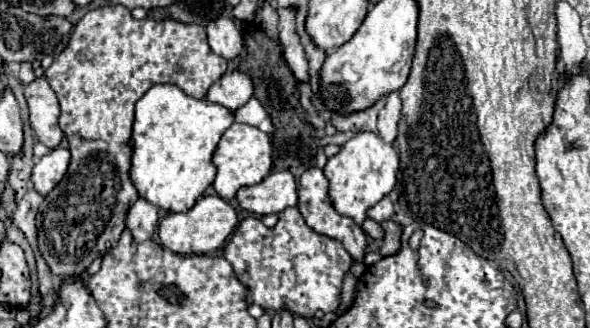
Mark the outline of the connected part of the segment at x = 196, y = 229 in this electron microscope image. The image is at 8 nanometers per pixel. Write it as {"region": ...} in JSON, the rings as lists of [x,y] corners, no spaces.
{"region":[[[202,195],[196,205],[186,213],[170,213],[162,219],[158,235],[160,243],[174,253],[182,255],[204,255],[220,249],[238,225],[236,211],[218,195]]]}

